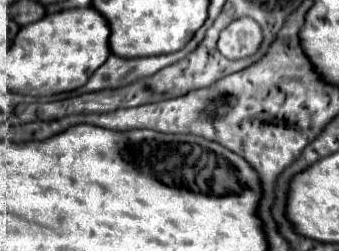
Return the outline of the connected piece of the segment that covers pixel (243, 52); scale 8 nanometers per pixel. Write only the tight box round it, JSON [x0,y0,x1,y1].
[218,18,262,60]

